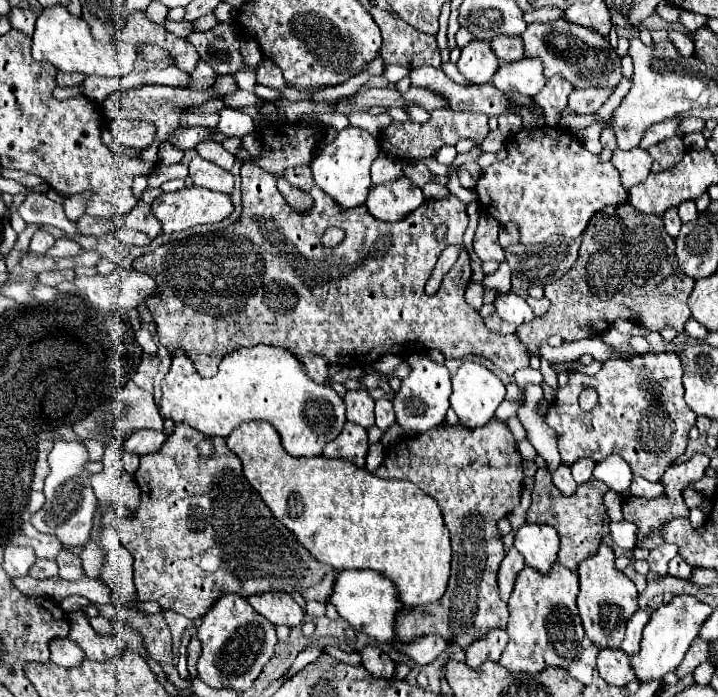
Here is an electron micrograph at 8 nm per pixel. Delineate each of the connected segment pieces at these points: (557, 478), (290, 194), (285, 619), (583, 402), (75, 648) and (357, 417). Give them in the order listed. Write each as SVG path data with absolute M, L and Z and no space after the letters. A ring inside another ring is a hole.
M560 463L560 467L552 473L552 479L554 479L554 485L564 493L564 495L572 495L576 491L576 481L572 479L572 471L570 471L570 465L566 463Z
M288 187L288 191L284 193L284 197L286 197L286 201L288 201L296 211L306 211L308 207L312 207L312 199L310 199L306 193L302 193L302 191L294 189L294 187Z
M268 591L262 595L254 595L248 597L248 603L252 603L254 609L274 625L296 627L304 621L304 609L294 603L294 599L284 591Z
M585 389L584 396L580 396L580 406L585 411L592 410L598 404L598 395L594 389Z
M56 639L50 645L50 657L52 663L66 667L66 669L74 669L76 665L80 665L86 659L86 653L82 651L82 647L72 641L72 639Z
M362 389L346 391L344 405L346 405L346 419L350 423L362 425L364 429L374 425L374 399L370 397L368 391Z

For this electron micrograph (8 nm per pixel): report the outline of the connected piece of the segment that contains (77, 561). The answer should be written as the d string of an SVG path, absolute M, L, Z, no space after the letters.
M62 549L56 557L58 567L60 567L60 577L68 579L68 581L78 581L84 575L84 567L82 567L82 557L78 553L74 553L72 549Z

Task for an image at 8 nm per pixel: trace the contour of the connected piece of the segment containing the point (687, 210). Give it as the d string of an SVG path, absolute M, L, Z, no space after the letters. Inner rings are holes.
M684 201L678 205L678 215L682 221L692 221L694 217L698 217L698 209L694 205L694 201Z

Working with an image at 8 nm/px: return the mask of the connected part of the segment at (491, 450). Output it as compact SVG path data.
M490 419L484 427L466 429L458 425L440 425L430 429L428 433L416 437L404 437L388 449L384 465L374 471L374 475L382 479L404 479L418 485L424 493L432 495L444 515L444 523L450 531L452 539L452 575L448 581L448 589L440 601L424 607L404 607L396 619L396 639L410 641L418 635L426 633L458 633L458 645L466 649L472 641L484 637L484 633L492 627L504 627L508 621L508 605L500 597L498 589L498 567L504 559L502 535L498 531L498 521L508 517L508 513L518 505L522 481L524 481L524 459L518 451L518 443L512 437L506 421Z

